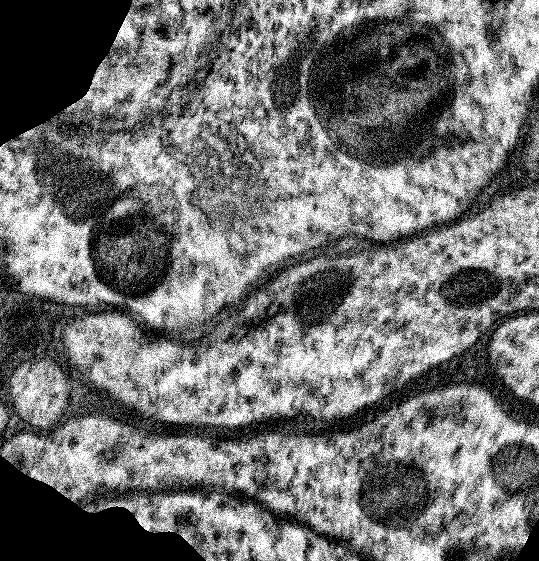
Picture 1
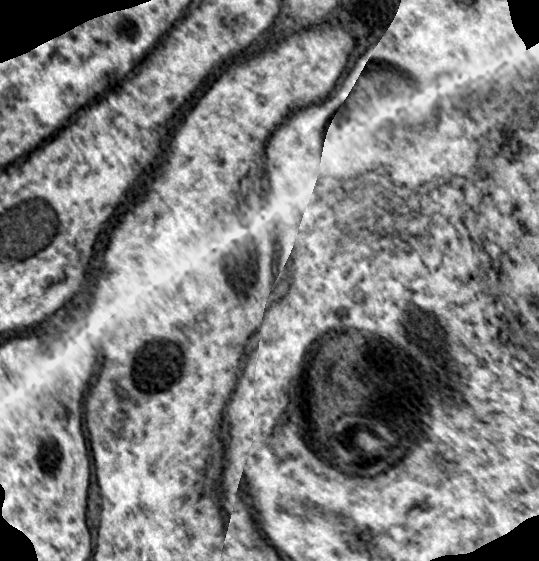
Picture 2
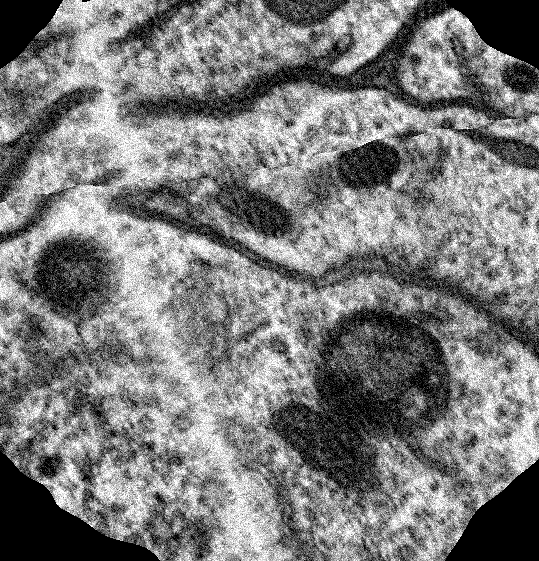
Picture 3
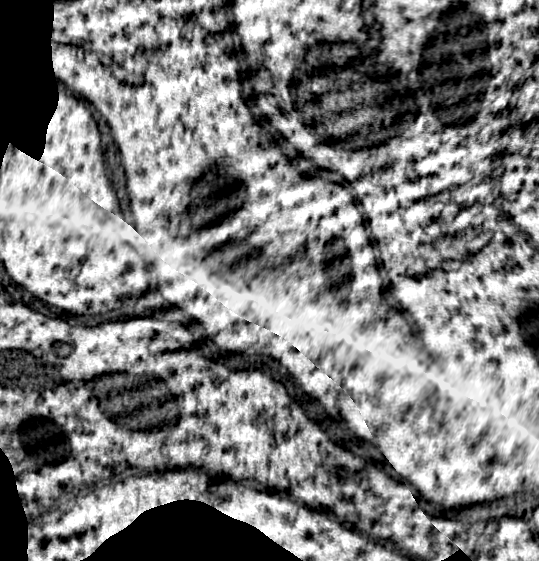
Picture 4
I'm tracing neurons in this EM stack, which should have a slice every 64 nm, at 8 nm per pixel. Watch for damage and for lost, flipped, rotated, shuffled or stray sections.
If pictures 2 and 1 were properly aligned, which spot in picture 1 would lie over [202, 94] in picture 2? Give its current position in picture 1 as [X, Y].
[189, 427]

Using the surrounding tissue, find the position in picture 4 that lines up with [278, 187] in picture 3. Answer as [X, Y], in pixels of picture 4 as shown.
[308, 294]

